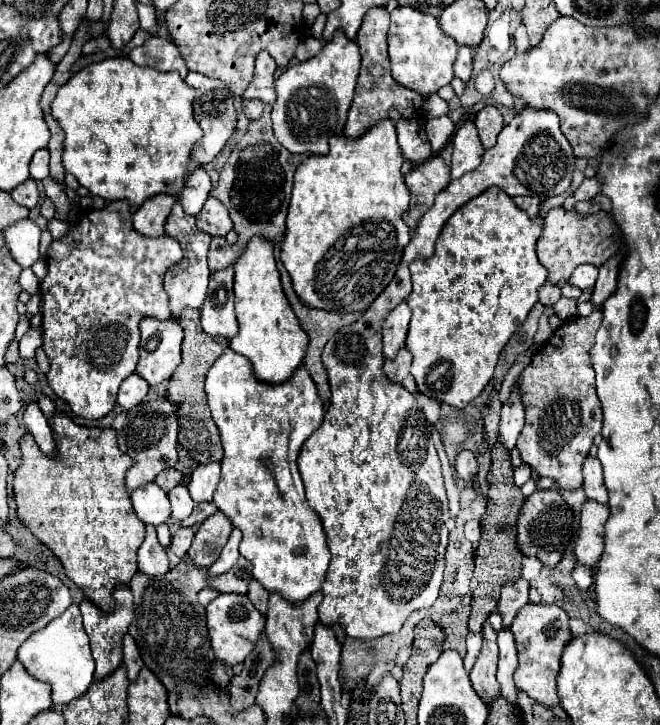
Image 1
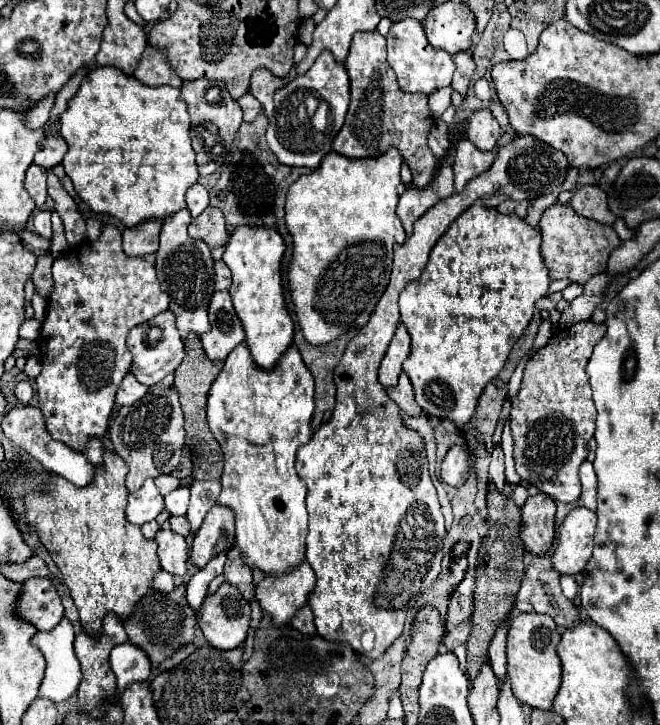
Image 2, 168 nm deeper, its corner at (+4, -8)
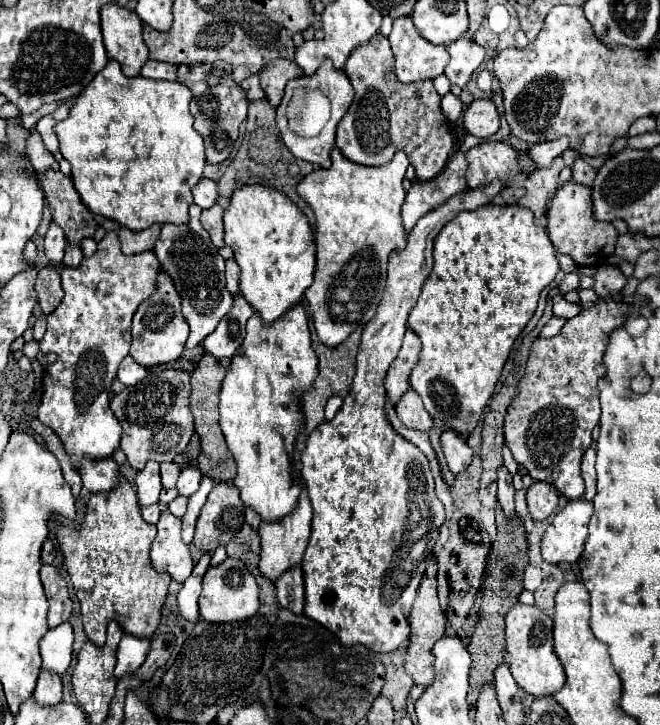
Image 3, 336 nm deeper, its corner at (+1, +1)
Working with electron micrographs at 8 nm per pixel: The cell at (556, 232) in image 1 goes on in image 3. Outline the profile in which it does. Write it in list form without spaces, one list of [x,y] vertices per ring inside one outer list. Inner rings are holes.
[[[575,182],[563,184],[551,200],[551,206],[547,210],[547,220],[549,220],[547,234],[551,242],[561,254],[571,256],[577,266],[601,266],[613,256],[619,234],[611,222],[599,222],[593,216],[591,190],[587,186]]]

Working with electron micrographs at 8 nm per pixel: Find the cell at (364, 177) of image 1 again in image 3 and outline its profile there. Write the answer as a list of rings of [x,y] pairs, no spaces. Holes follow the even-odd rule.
[[[333,148],[331,158],[331,168],[313,170],[297,184],[297,192],[315,214],[315,280],[307,288],[305,300],[309,304],[319,340],[327,346],[339,346],[355,328],[365,326],[375,316],[385,288],[387,258],[393,250],[405,246],[407,232],[401,222],[401,204],[405,200],[403,178],[409,160],[405,152],[397,152],[385,166],[359,166],[347,160],[339,148]]]

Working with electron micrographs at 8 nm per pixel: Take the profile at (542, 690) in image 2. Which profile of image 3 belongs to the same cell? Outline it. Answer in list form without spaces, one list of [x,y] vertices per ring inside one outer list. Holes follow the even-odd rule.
[[[515,604],[505,616],[505,662],[511,668],[515,682],[535,698],[553,696],[565,684],[565,670],[557,654],[553,652],[553,620],[537,606]]]

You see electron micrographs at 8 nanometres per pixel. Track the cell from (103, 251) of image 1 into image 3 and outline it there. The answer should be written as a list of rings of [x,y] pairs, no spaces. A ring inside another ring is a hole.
[[[107,232],[101,242],[97,242],[97,252],[91,258],[83,258],[77,268],[61,268],[63,278],[63,300],[47,316],[47,332],[41,340],[43,352],[57,354],[57,362],[45,366],[43,374],[43,402],[39,406],[39,422],[49,426],[63,442],[67,454],[75,468],[83,456],[87,458],[107,458],[119,446],[121,426],[109,408],[111,382],[117,376],[121,360],[129,354],[131,344],[131,318],[139,304],[157,292],[159,260],[155,252],[147,250],[141,254],[123,254],[119,246],[117,232]]]

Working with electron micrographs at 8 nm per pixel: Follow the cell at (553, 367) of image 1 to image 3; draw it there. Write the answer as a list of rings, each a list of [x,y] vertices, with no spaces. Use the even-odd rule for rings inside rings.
[[[603,300],[593,304],[589,310],[581,310],[575,318],[567,320],[561,332],[553,338],[537,338],[531,346],[527,368],[517,386],[517,396],[507,408],[505,416],[505,442],[513,452],[517,464],[521,464],[533,480],[551,482],[559,494],[577,500],[585,492],[585,484],[581,478],[581,458],[583,452],[591,446],[591,430],[599,424],[601,408],[599,408],[599,390],[597,380],[603,376],[601,358],[605,352],[605,344],[609,340],[609,332],[619,328],[629,312],[629,304],[619,304],[613,300]]]

